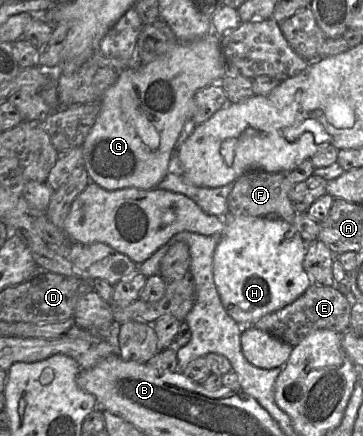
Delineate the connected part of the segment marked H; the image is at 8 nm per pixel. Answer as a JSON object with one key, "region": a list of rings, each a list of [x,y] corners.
{"region":[[[229,215],[225,224],[213,255],[213,279],[226,312],[243,328],[249,328],[264,315],[296,300],[313,283],[303,268],[307,243],[293,224],[280,219]]]}

